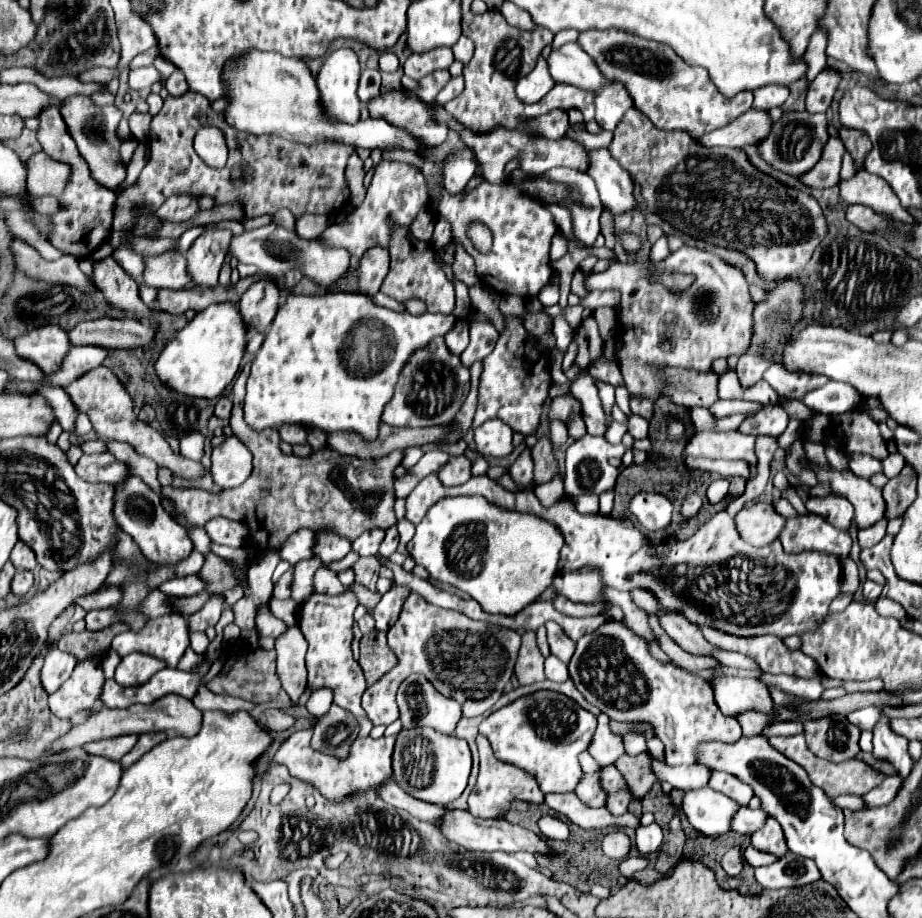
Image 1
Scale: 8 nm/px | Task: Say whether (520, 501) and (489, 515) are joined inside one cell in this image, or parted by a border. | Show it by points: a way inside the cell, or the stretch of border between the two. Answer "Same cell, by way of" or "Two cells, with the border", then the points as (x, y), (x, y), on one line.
Two cells, with the border (455, 496), (479, 495), (480, 497), (487, 498), (489, 502), (492, 502), (492, 505), (516, 510), (516, 513), (536, 514), (553, 522), (553, 524)

